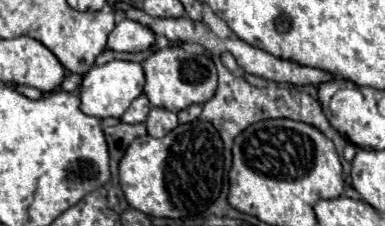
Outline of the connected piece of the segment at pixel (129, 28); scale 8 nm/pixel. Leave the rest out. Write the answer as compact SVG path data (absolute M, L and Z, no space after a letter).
M122 19L114 31L108 35L108 49L120 51L120 53L138 53L148 51L156 43L156 35L150 27L134 21L134 19Z

